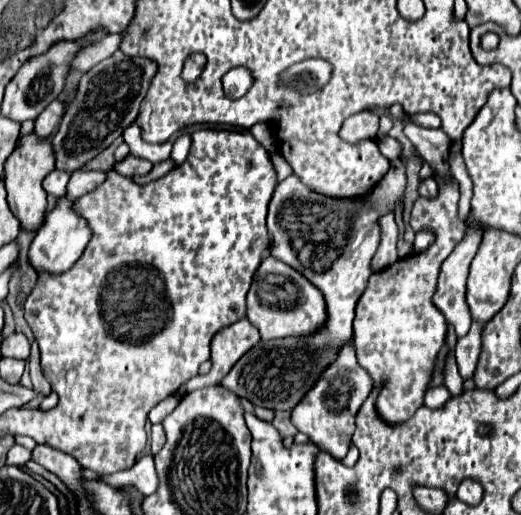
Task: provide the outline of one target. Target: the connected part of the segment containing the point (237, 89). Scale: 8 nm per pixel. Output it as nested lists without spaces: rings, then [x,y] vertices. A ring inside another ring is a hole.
[[[233,68],[223,76],[223,90],[229,98],[241,98],[253,86],[253,72],[249,68]]]

